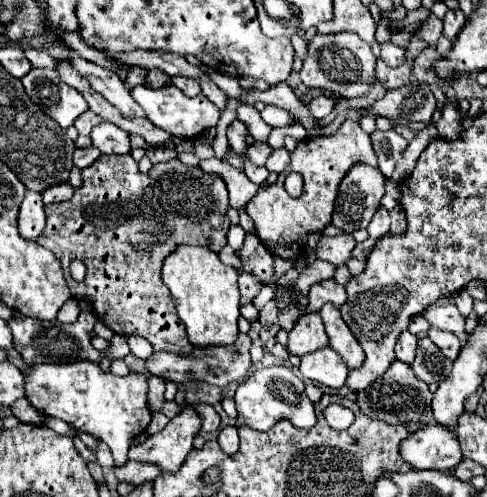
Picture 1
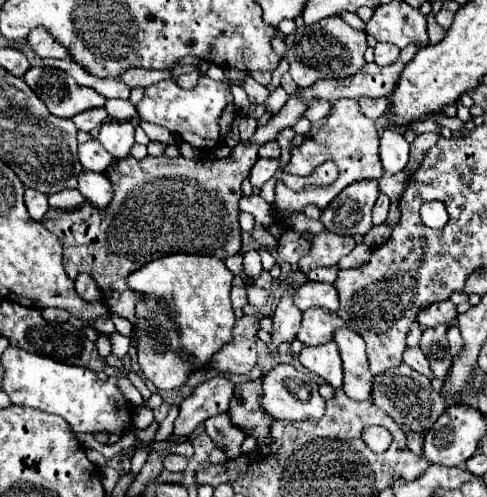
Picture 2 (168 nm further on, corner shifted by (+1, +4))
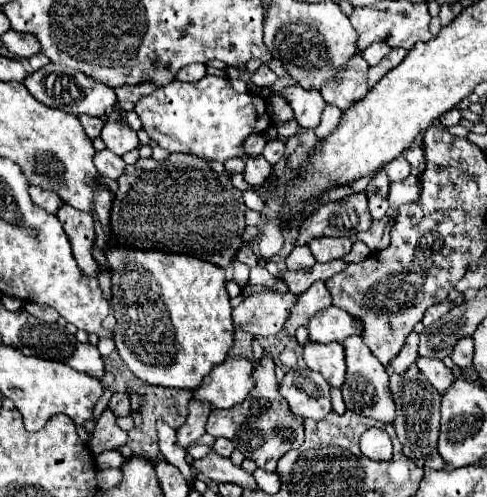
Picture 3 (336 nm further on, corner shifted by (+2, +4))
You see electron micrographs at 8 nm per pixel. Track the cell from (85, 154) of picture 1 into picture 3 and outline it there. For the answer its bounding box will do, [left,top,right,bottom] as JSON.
[95,148,125,180]

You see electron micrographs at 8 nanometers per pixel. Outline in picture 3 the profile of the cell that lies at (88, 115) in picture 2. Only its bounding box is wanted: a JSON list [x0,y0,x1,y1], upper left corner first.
[79,114,103,138]

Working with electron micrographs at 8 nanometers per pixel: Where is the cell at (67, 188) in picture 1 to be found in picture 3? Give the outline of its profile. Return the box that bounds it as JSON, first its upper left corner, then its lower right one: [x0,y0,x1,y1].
[57,204,99,278]

